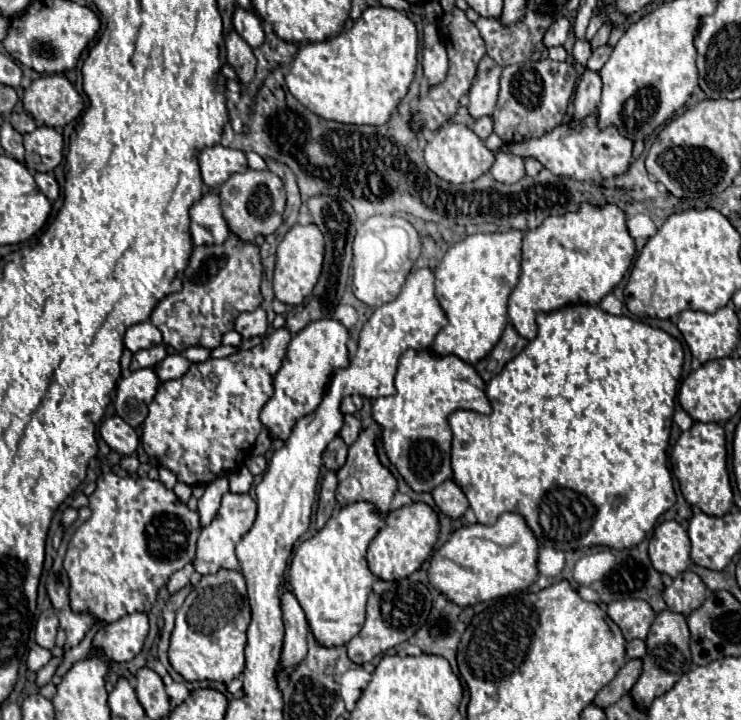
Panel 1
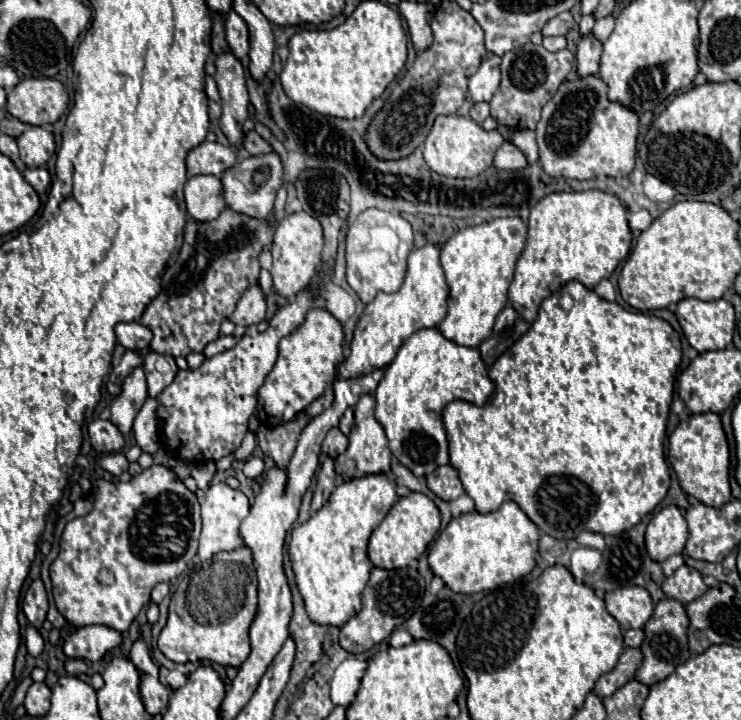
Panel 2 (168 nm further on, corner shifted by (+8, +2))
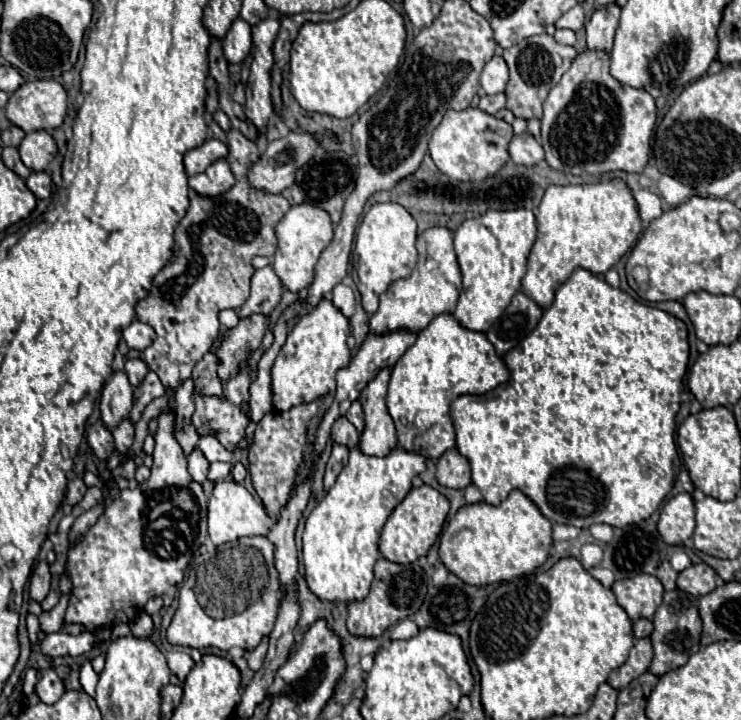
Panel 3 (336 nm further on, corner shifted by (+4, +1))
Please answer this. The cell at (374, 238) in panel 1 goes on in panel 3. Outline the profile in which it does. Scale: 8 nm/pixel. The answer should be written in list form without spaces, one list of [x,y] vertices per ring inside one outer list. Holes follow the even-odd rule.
[[[376,203],[364,215],[356,231],[352,262],[356,264],[356,267],[353,267],[353,271],[356,271],[354,283],[360,291],[362,307],[368,315],[374,315],[378,311],[378,299],[388,289],[388,285],[392,281],[408,277],[410,271],[414,269],[418,261],[418,251],[414,243],[416,243],[416,221],[402,205]]]

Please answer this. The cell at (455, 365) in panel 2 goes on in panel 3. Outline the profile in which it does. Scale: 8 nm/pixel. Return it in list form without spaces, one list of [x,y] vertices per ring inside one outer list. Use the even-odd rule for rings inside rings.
[[[440,313],[426,329],[418,333],[416,343],[396,361],[392,367],[392,377],[388,385],[388,411],[396,423],[398,431],[398,445],[402,445],[406,451],[420,453],[428,459],[440,457],[444,451],[452,449],[456,445],[454,441],[454,427],[450,417],[450,403],[460,395],[484,395],[498,387],[500,383],[506,383],[510,377],[510,371],[506,369],[506,363],[498,353],[494,353],[494,345],[490,345],[486,333],[474,333],[472,329],[466,329],[464,325],[458,325],[452,313]]]

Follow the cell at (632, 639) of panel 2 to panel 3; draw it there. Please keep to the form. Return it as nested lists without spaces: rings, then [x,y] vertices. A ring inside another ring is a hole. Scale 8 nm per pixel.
[[[638,619],[634,621],[634,635],[636,637],[648,637],[652,633],[652,621],[650,619]]]

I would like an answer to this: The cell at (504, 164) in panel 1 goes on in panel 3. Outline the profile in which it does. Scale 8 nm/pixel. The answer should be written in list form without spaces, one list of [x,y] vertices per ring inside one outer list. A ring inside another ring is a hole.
[[[530,133],[516,135],[510,141],[508,151],[510,151],[510,159],[520,165],[536,165],[544,159],[544,149],[542,149],[540,141],[534,139]]]

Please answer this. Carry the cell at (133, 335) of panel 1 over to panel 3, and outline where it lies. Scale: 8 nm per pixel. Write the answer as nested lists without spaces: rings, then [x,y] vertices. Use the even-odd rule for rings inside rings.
[[[134,319],[126,329],[124,329],[124,341],[128,343],[130,349],[136,349],[136,351],[144,351],[148,345],[152,345],[156,333],[150,325]]]

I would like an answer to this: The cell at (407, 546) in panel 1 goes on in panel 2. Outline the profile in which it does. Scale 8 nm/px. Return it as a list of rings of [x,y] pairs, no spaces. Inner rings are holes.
[[[410,492],[408,496],[398,498],[398,502],[392,506],[382,524],[372,532],[368,542],[368,558],[376,568],[382,570],[406,568],[412,560],[420,558],[426,552],[428,544],[434,540],[438,530],[440,530],[440,512],[436,504],[424,494]]]

